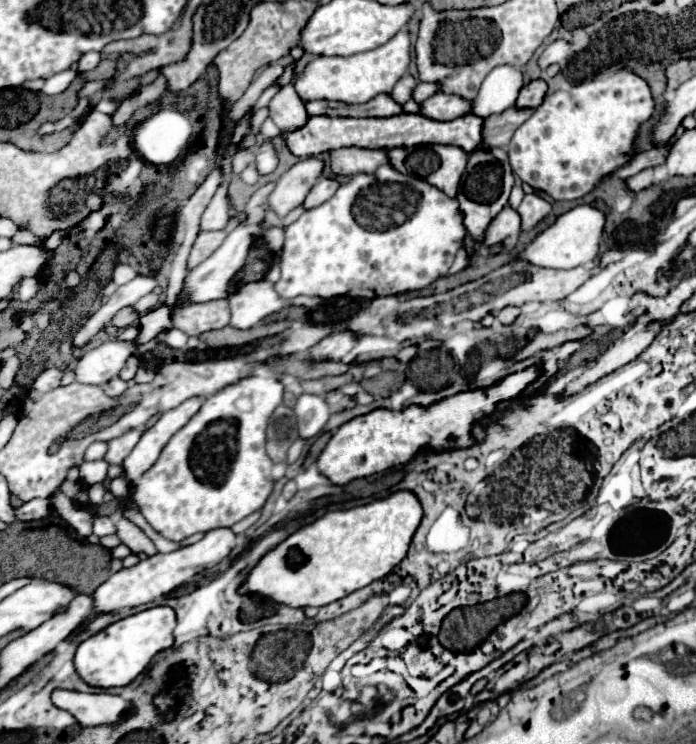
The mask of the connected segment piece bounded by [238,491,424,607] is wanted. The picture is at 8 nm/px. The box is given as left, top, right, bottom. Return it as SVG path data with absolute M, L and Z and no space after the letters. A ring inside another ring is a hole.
M396 491L366 505L328 511L268 551L238 587L238 593L262 595L288 607L322 607L334 603L392 573L406 557L422 513L422 505L412 491Z

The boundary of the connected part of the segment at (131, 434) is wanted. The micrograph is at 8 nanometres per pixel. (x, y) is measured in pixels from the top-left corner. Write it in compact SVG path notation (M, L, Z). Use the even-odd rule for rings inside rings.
M132 429L132 431L126 431L124 435L112 439L108 443L108 453L106 453L106 461L116 465L116 463L122 463L122 459L132 451L132 447L138 443L140 435L144 435L144 429Z

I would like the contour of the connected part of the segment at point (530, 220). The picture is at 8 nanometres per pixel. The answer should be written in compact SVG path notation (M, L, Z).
M532 193L522 199L518 213L522 217L522 229L532 229L540 219L544 219L550 213L550 203L540 195Z

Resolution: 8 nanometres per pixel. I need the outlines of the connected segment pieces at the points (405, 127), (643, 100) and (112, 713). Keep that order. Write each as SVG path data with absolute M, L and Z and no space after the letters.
M402 113L394 117L374 117L374 119L332 119L326 115L312 115L308 117L306 125L284 133L286 147L296 157L310 157L320 155L324 151L340 149L340 147L362 147L362 149L392 149L392 147L416 147L416 145L456 145L464 149L466 153L476 151L482 145L482 131L484 131L484 119L478 115L464 115L452 121L434 121L424 115L412 115Z
M630 71L604 72L594 79L574 87L572 91L556 91L544 99L544 103L532 113L532 117L518 127L510 141L510 165L512 171L536 191L548 193L552 199L580 199L614 169L622 167L632 157L632 141L640 123L654 113L654 101L646 81Z
M54 689L52 703L68 711L82 727L114 723L124 711L132 709L128 701L112 693L80 693L68 689Z

